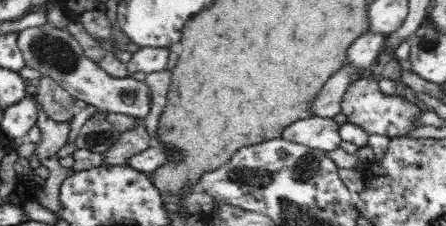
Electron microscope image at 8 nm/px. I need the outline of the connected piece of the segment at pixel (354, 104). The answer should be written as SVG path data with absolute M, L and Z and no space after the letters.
M362 76L348 85L341 98L340 112L344 114L347 122L358 126L369 136L378 134L386 137L400 137L405 132L410 132L414 129L411 124L413 118L422 110L417 105L400 99L396 94L384 96L380 92L377 80L377 78Z

